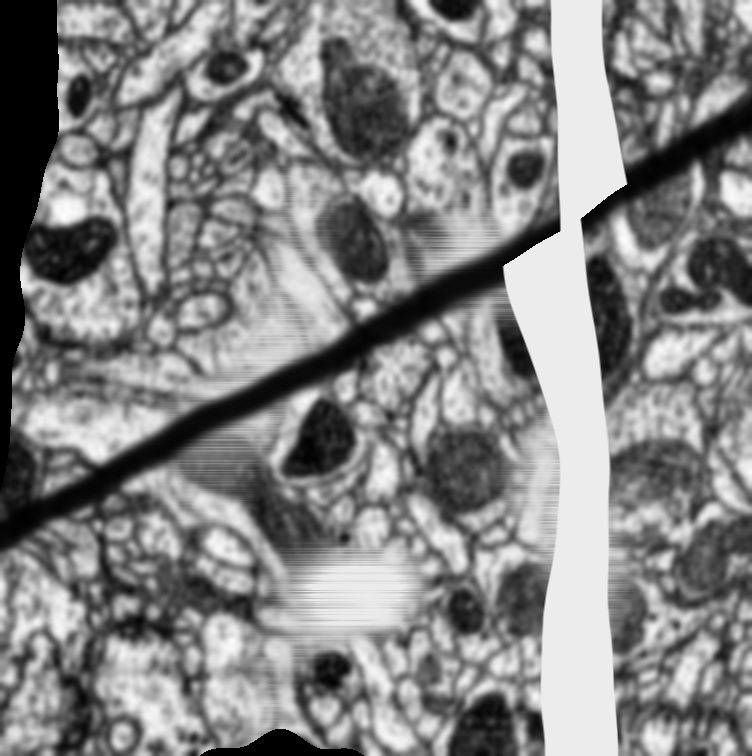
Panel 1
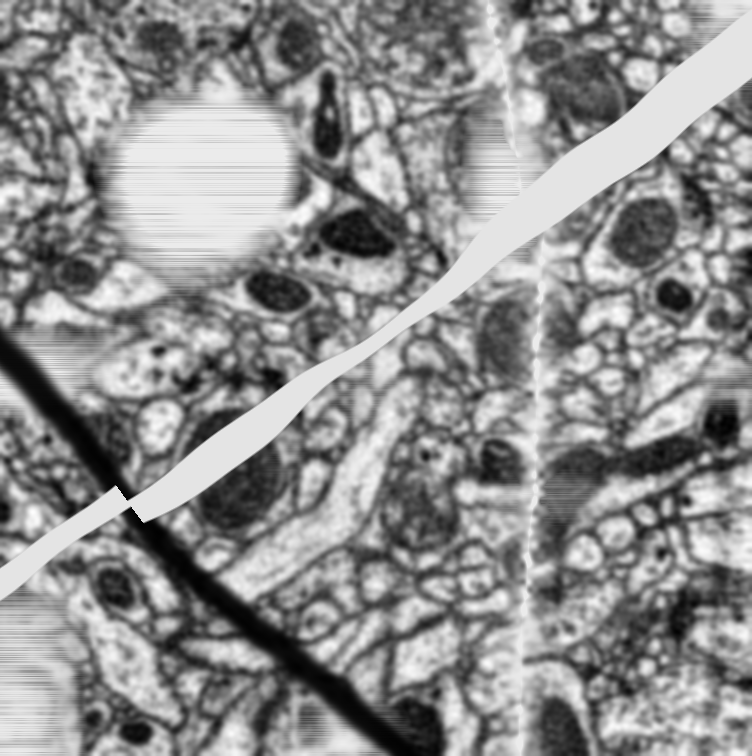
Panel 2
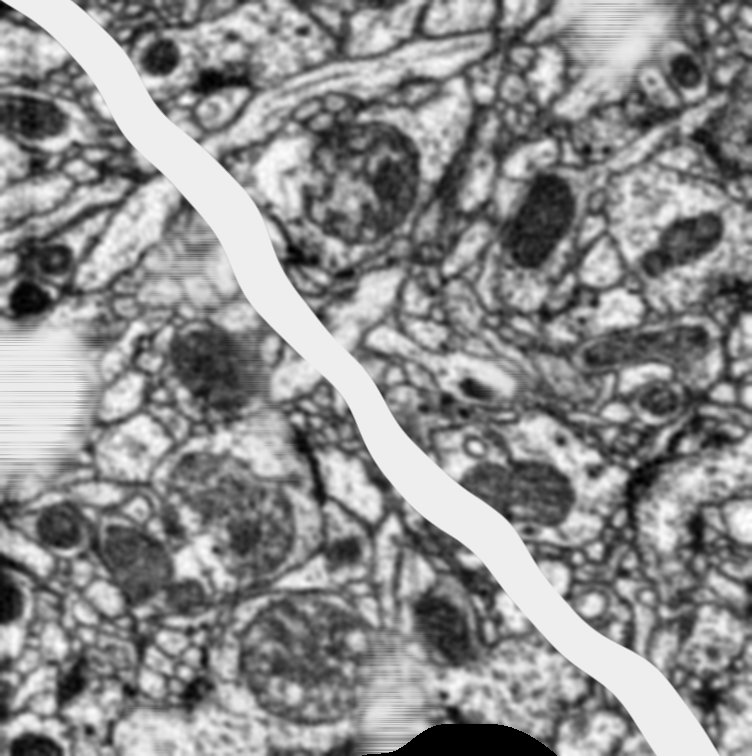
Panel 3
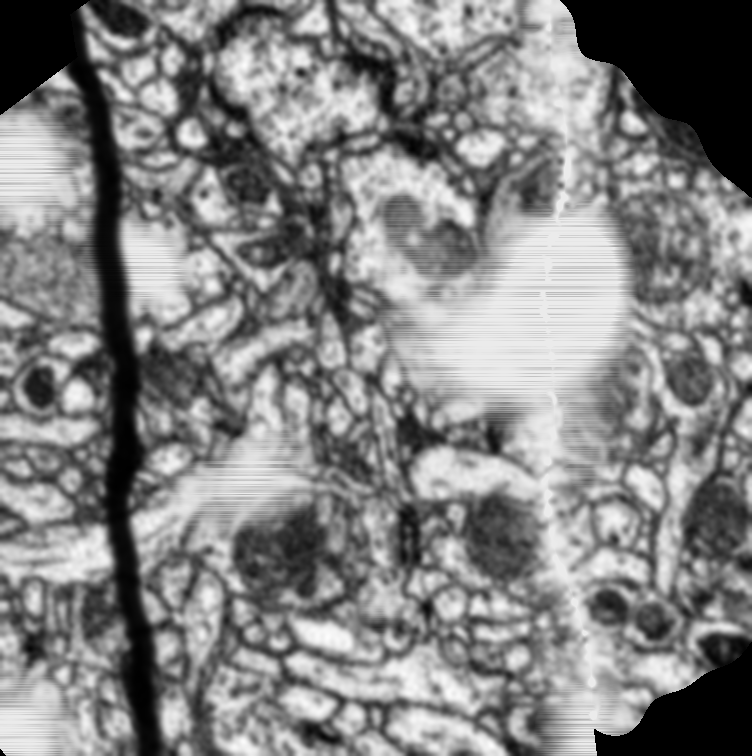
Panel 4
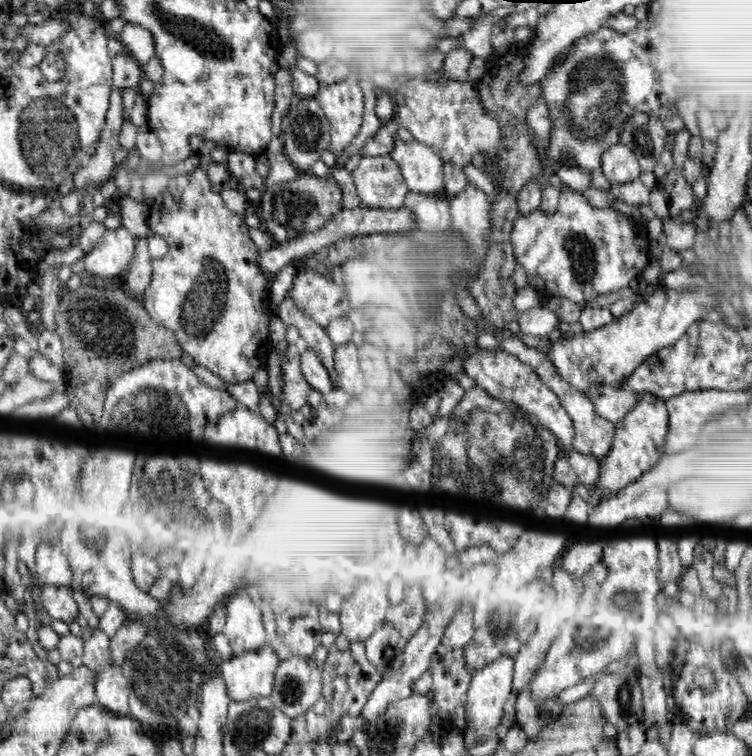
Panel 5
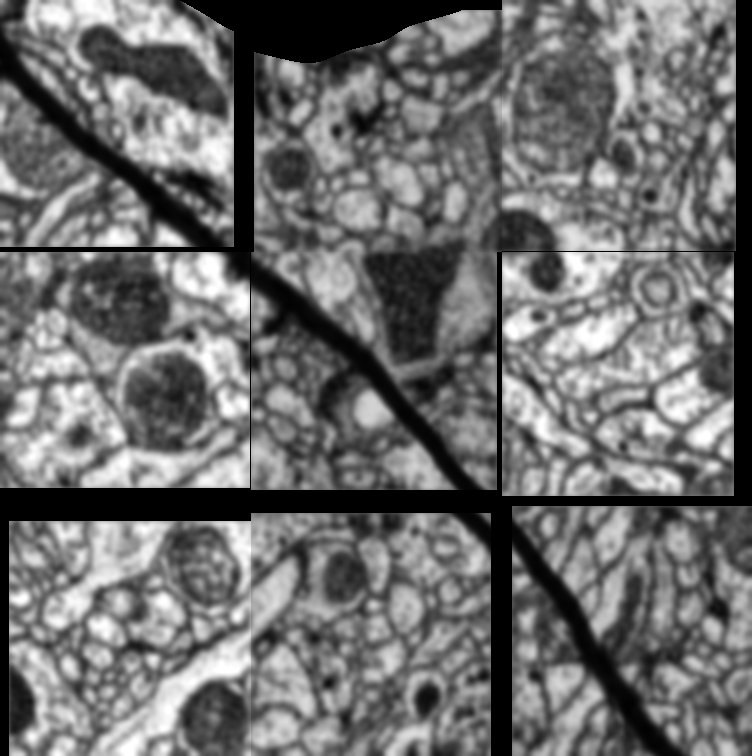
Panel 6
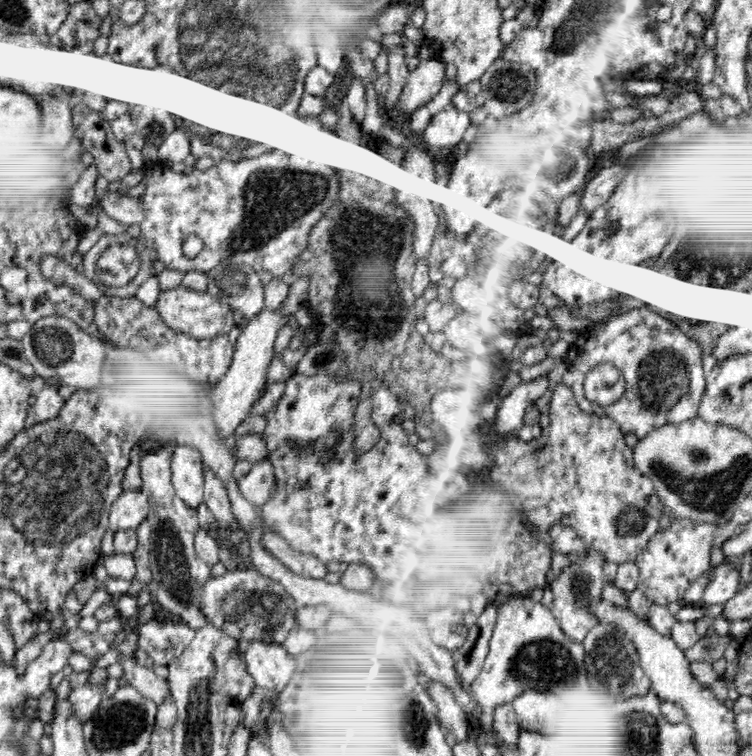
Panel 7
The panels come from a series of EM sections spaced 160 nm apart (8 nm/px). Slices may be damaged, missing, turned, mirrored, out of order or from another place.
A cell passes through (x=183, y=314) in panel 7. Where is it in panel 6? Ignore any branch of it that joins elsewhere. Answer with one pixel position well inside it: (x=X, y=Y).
(x=591, y=336)

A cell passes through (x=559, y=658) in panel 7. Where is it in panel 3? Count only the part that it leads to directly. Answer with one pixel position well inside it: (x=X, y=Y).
(x=128, y=452)

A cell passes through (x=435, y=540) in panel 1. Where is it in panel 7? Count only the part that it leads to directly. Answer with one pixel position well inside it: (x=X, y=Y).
(x=541, y=712)

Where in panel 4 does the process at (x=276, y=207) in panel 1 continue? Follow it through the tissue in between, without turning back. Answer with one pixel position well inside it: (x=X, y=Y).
(x=171, y=458)

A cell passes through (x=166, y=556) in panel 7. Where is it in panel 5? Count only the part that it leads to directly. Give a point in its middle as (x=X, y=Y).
(x=525, y=662)

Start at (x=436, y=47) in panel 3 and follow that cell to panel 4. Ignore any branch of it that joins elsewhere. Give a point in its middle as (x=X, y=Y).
(x=422, y=675)

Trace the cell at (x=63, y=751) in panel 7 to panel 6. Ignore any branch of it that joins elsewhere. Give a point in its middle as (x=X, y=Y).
(x=749, y=714)

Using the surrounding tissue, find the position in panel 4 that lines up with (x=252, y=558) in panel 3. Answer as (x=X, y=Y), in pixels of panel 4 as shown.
(x=623, y=355)

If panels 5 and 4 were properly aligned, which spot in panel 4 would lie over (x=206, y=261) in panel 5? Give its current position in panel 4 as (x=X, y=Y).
(x=403, y=220)

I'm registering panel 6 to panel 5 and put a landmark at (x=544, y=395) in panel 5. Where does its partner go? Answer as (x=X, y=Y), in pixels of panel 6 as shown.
(x=517, y=389)

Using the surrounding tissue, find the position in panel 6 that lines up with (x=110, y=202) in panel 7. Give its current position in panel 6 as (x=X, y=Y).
(x=668, y=232)

